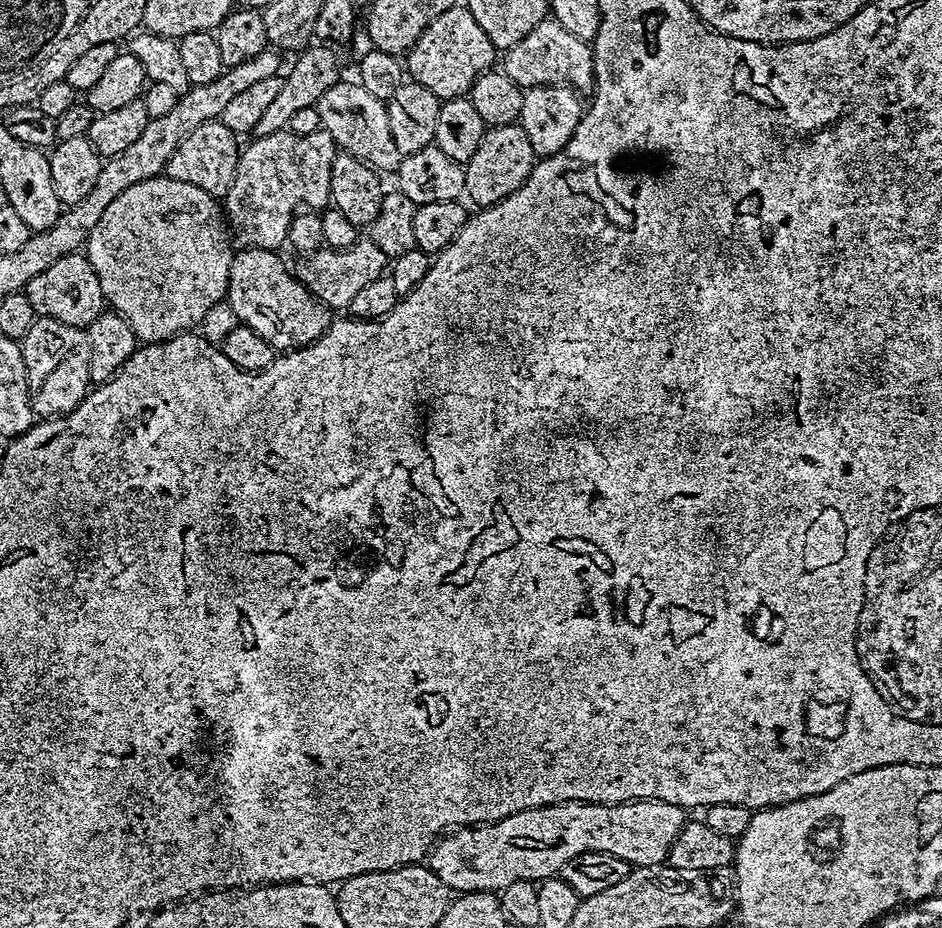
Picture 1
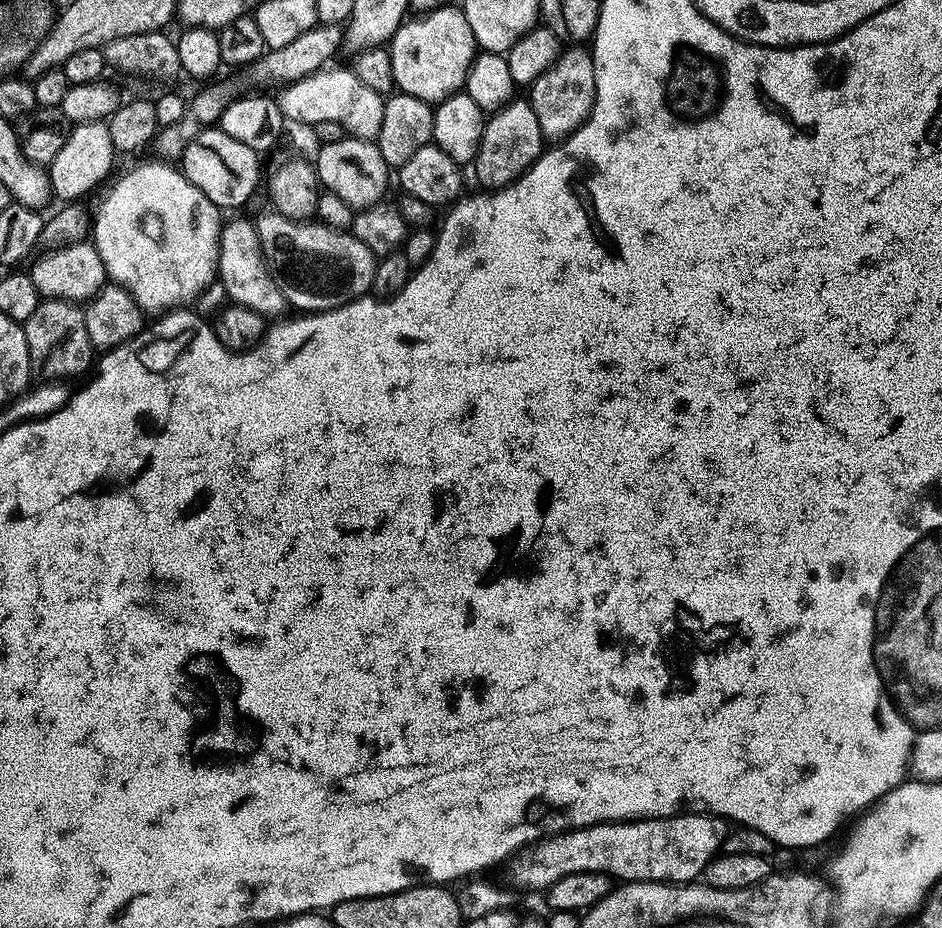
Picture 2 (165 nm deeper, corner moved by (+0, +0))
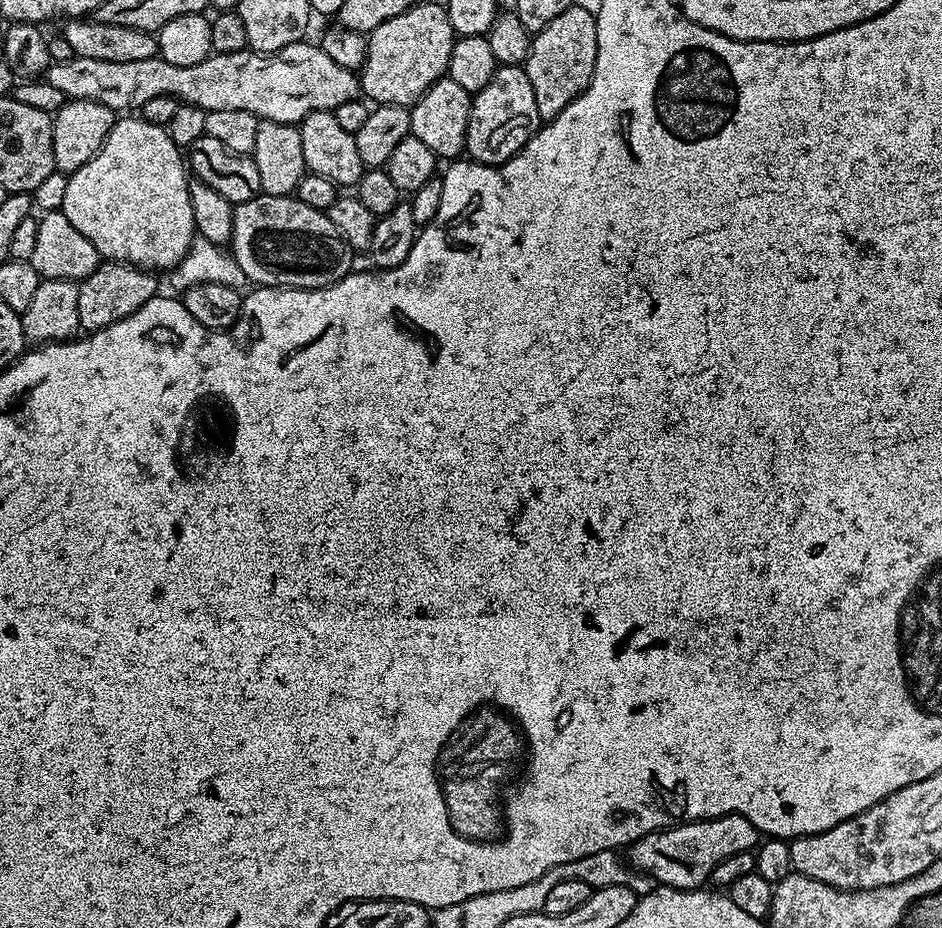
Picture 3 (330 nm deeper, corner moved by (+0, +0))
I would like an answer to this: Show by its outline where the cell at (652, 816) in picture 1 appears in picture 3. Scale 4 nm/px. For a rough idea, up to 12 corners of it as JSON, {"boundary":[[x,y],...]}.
{"boundary":[[733,815],[646,834],[626,860],[657,885],[696,890],[761,833]]}

